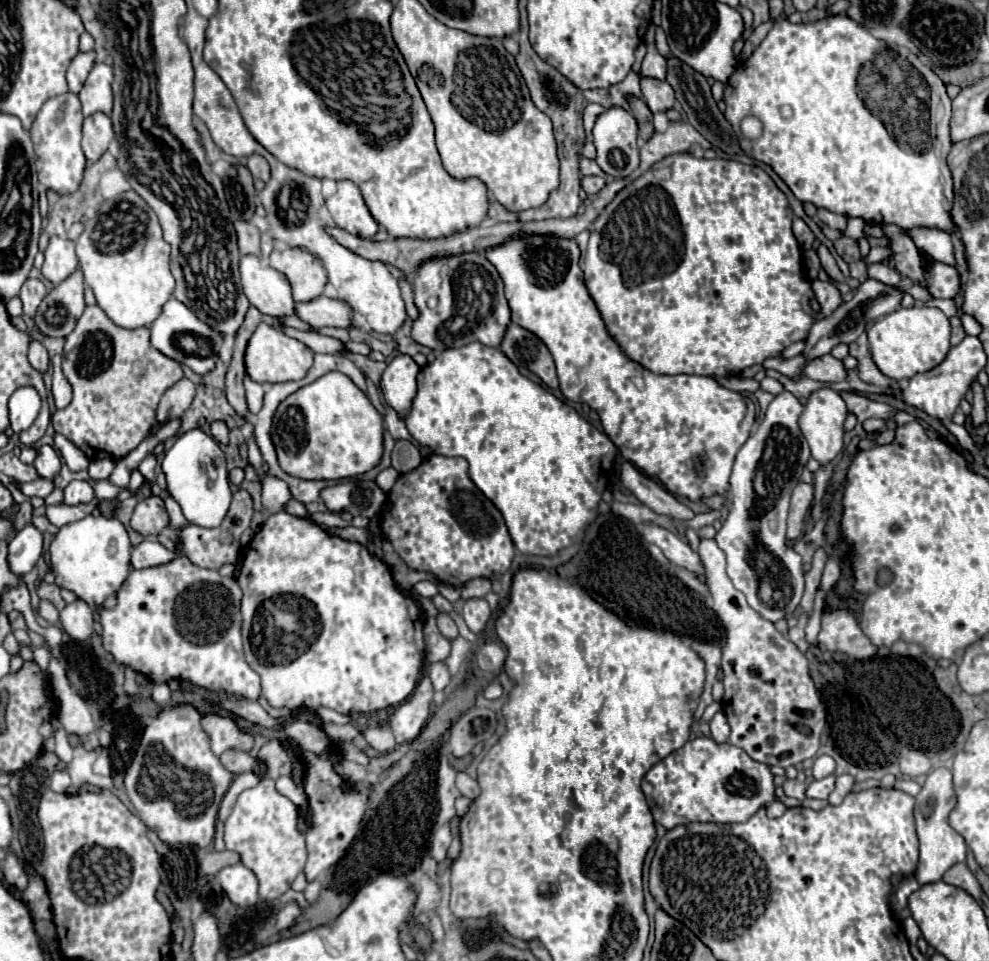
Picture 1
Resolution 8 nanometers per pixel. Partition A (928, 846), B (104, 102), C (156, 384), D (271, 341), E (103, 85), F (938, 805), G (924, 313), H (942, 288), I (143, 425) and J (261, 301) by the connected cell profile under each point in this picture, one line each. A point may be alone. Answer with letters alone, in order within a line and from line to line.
A F
B E
C I
D
G
H
J

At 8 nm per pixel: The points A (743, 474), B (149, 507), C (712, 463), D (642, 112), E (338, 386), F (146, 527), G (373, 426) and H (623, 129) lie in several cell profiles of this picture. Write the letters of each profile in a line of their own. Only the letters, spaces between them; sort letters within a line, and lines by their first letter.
A
B F
C
D
E G
H

